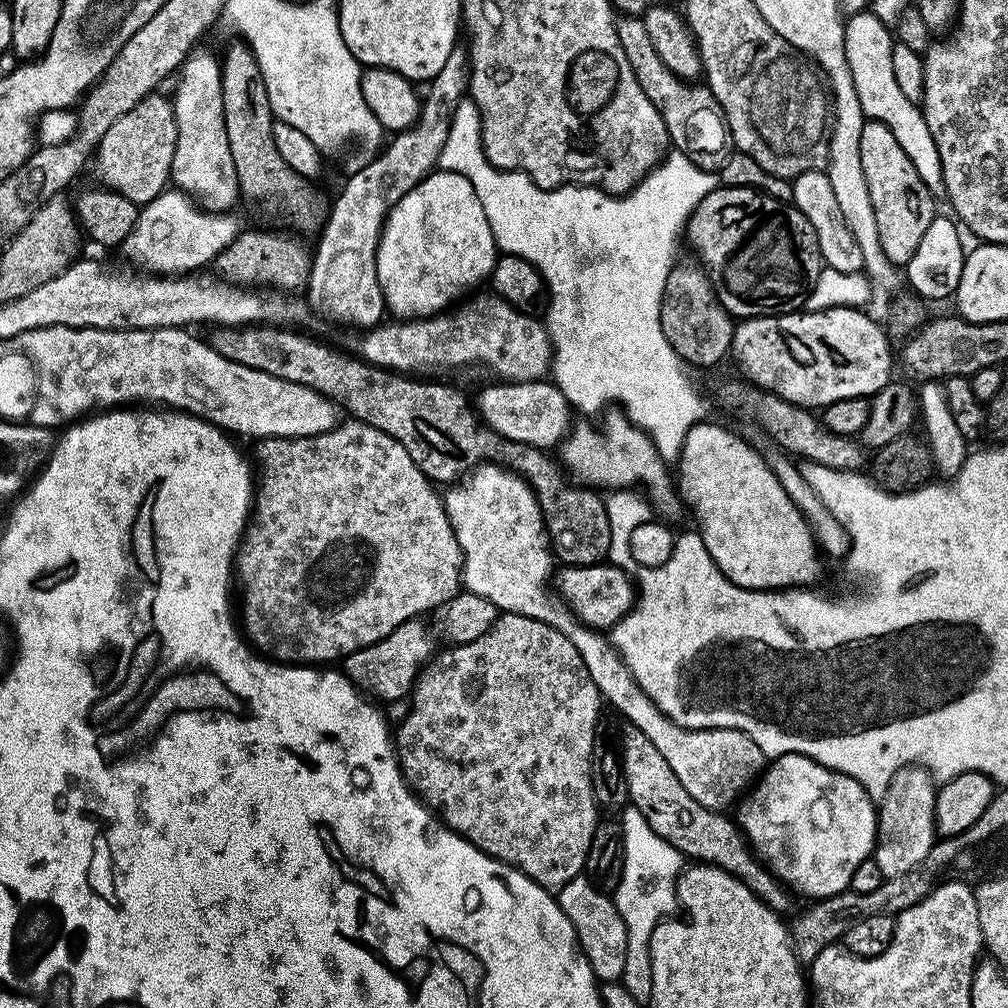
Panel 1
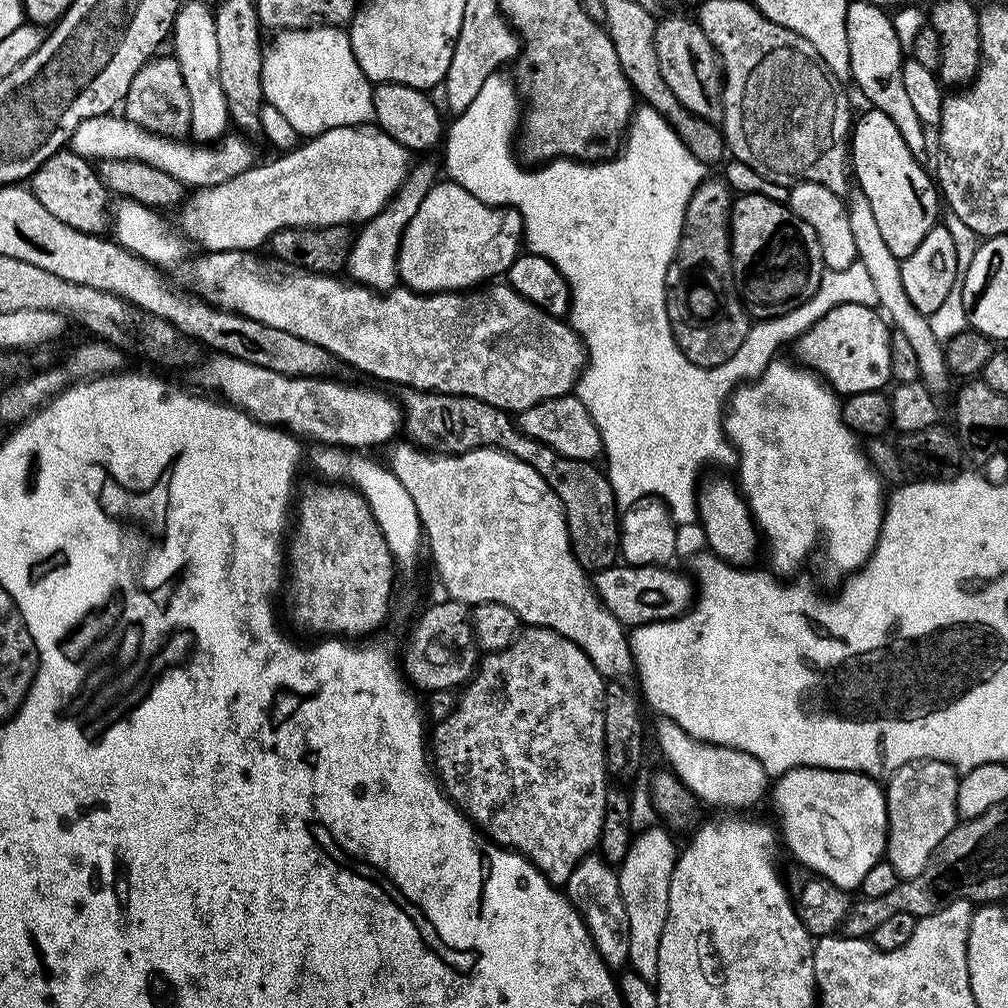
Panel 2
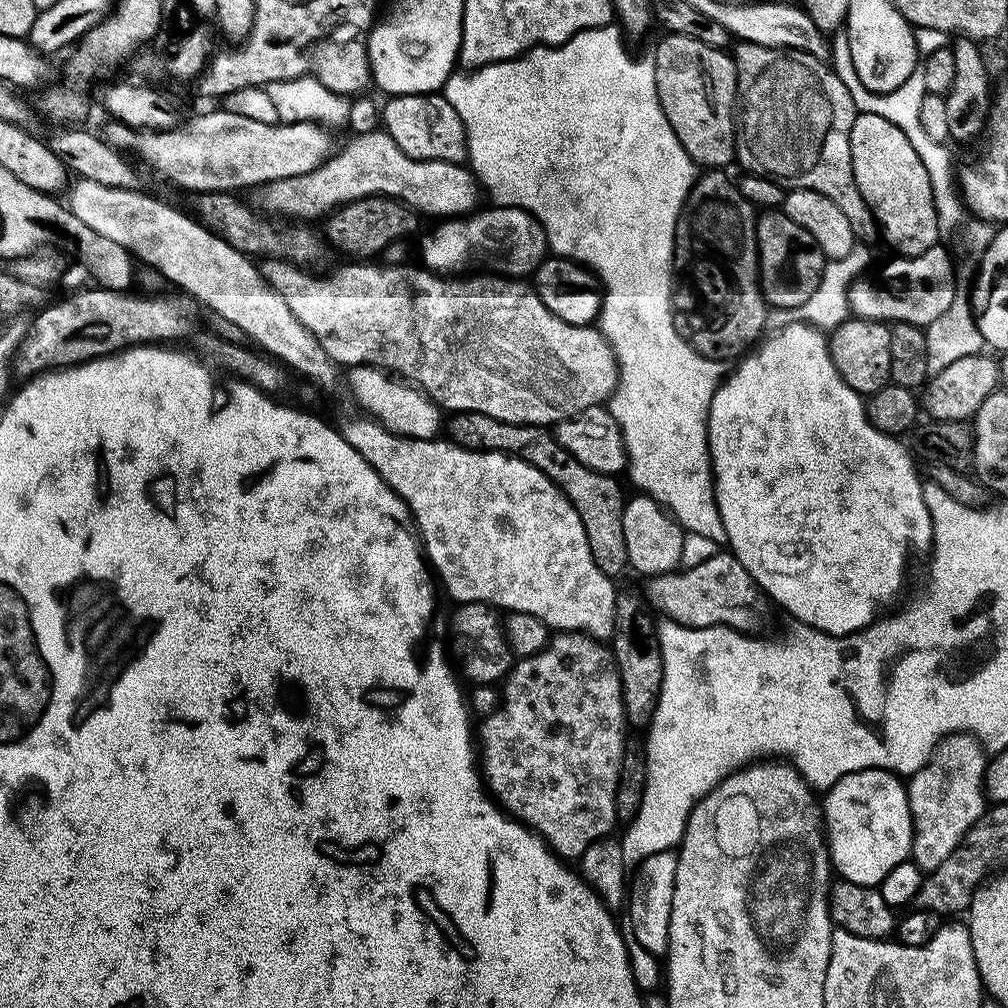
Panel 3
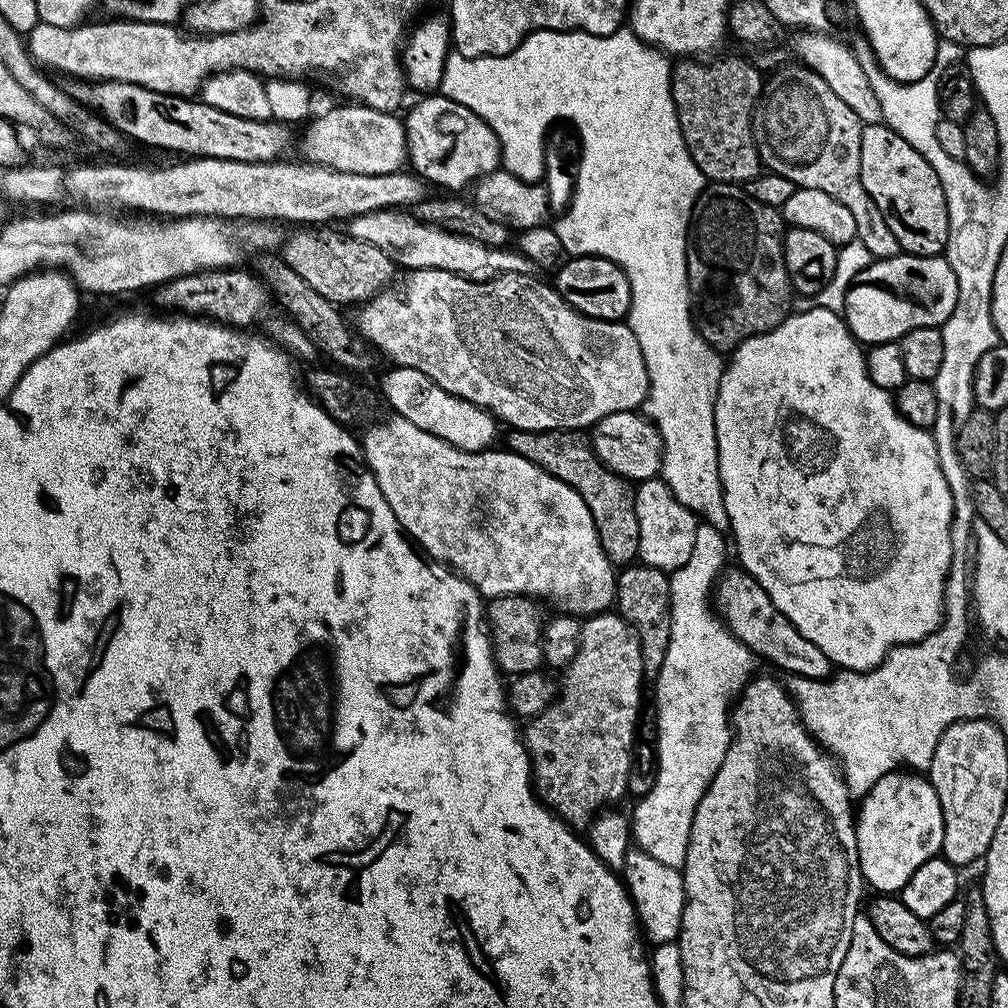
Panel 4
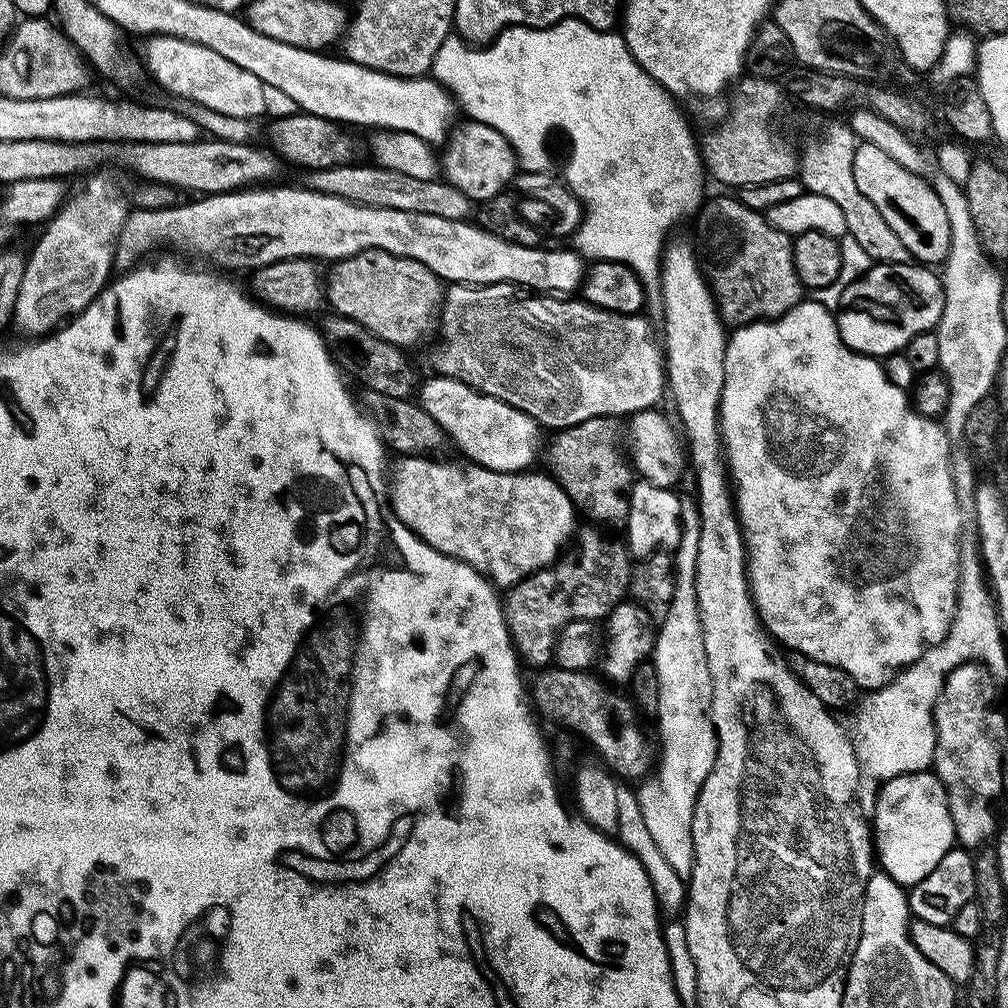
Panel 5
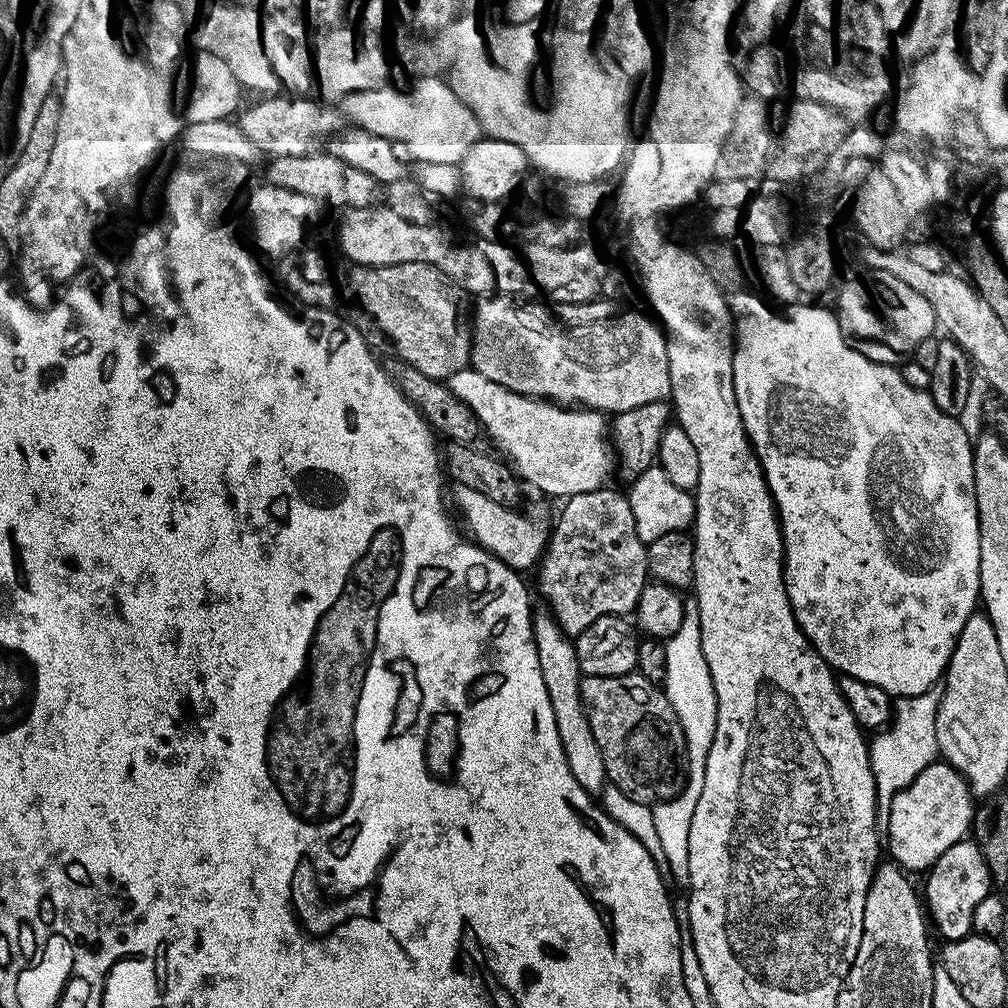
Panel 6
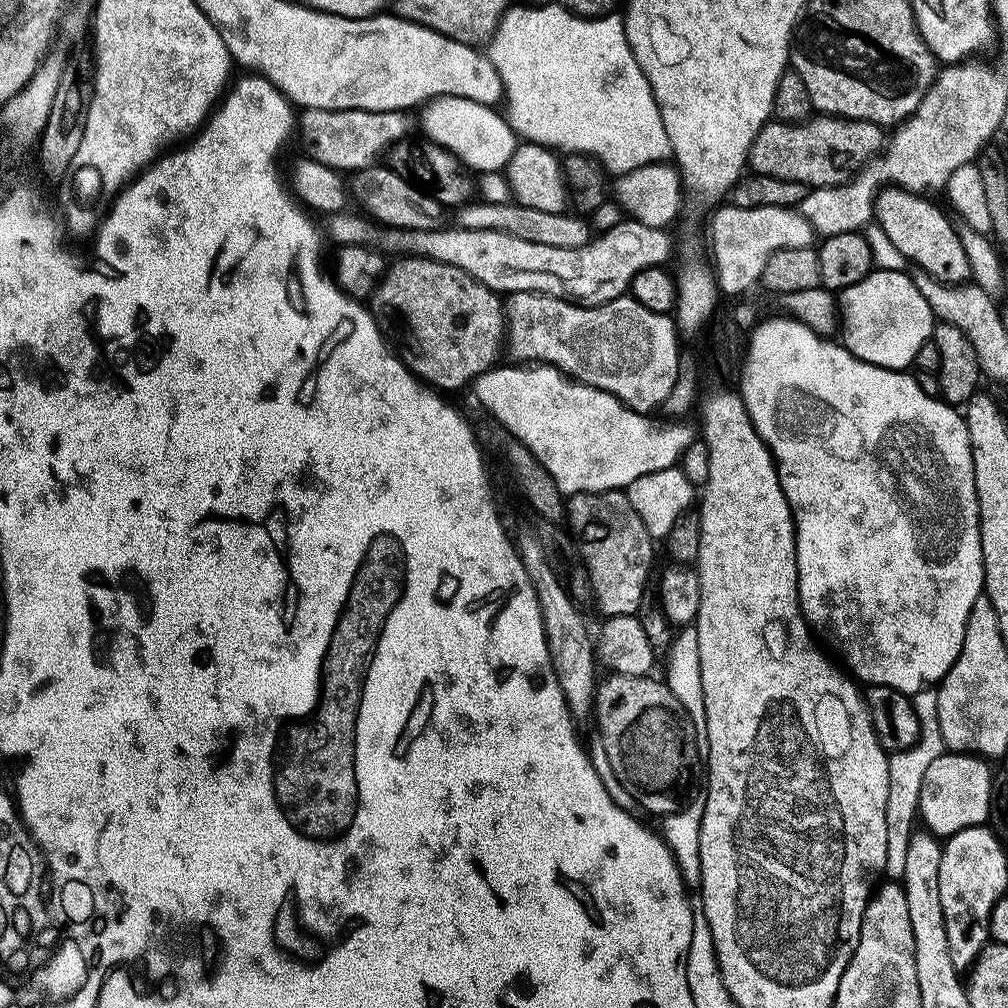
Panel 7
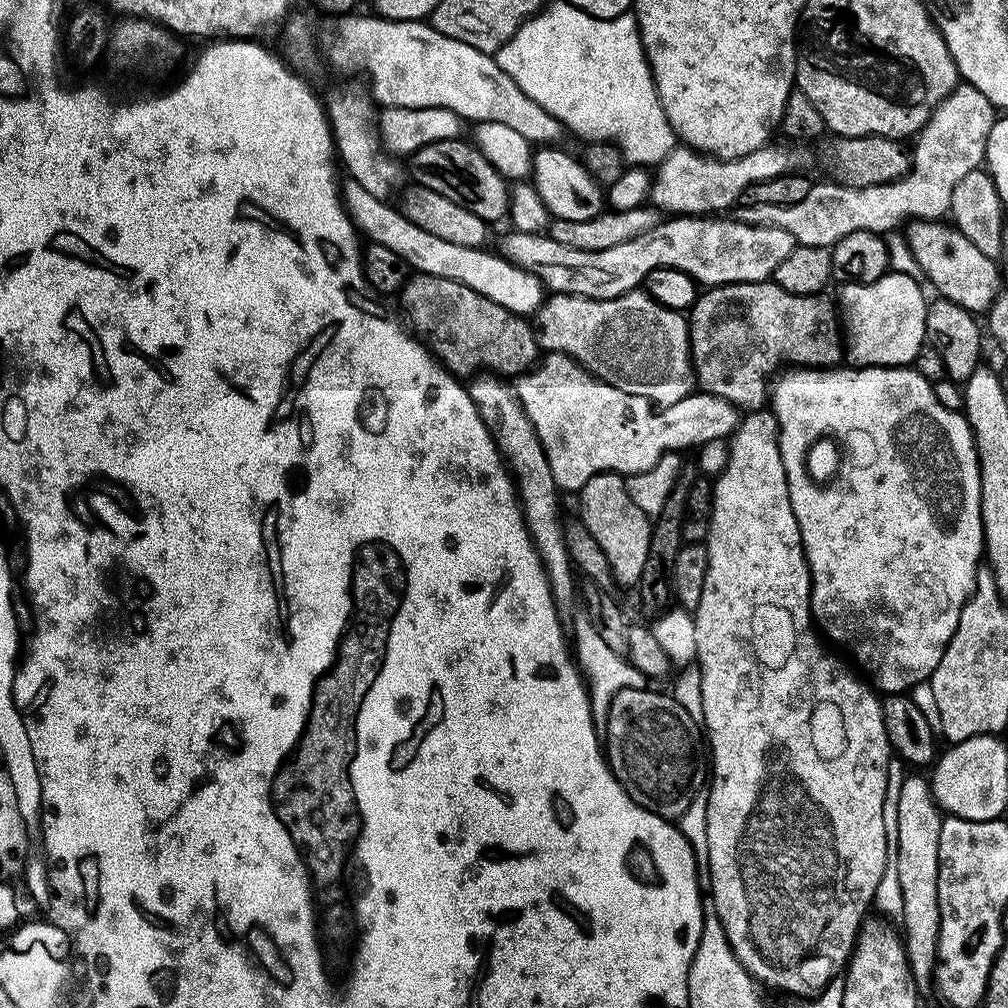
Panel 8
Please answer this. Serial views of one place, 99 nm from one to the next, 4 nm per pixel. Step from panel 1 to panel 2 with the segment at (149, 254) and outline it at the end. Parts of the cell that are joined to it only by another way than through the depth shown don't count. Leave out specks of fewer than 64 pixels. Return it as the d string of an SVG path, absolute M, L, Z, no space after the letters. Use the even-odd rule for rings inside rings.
M347 124L341 128L328 128L292 151L277 155L277 160L272 160L269 164L256 162L244 173L221 185L196 188L179 205L179 231L189 241L197 240L204 247L205 253L251 252L259 249L259 244L267 245L272 235L283 228L329 228L335 224L356 226L371 216L376 216L403 186L410 171L408 156L410 157L409 149L390 138L390 134L378 126Z

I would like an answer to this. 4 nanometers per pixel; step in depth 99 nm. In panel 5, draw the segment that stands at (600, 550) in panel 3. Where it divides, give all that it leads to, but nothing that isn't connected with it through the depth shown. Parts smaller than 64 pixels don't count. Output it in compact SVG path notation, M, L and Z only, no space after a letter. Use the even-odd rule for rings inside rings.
M595 416L586 418L586 422L559 429L553 436L556 437L549 444L547 441L542 452L542 460L548 463L547 471L552 479L559 482L564 493L583 515L585 512L590 519L597 520L592 522L597 525L627 525L634 469L622 447L626 432L621 421L614 416Z

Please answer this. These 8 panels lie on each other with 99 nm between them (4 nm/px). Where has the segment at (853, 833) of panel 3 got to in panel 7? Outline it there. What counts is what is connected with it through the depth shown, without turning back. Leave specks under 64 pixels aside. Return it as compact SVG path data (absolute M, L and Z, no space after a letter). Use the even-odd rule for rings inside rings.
M948 752L930 762L920 791L918 813L927 831L937 838L947 838L963 828L979 828L988 820L994 775L988 764L985 757L973 756L970 752Z

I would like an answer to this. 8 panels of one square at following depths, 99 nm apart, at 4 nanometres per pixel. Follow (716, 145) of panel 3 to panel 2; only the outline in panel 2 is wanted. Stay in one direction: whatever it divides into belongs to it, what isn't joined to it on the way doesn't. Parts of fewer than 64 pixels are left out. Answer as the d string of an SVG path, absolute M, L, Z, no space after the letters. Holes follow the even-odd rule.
M669 14L657 19L654 42L658 50L658 70L666 78L666 86L674 93L674 98L686 106L698 118L713 122L724 118L724 73L720 71L718 57L710 38L701 30L695 19Z

